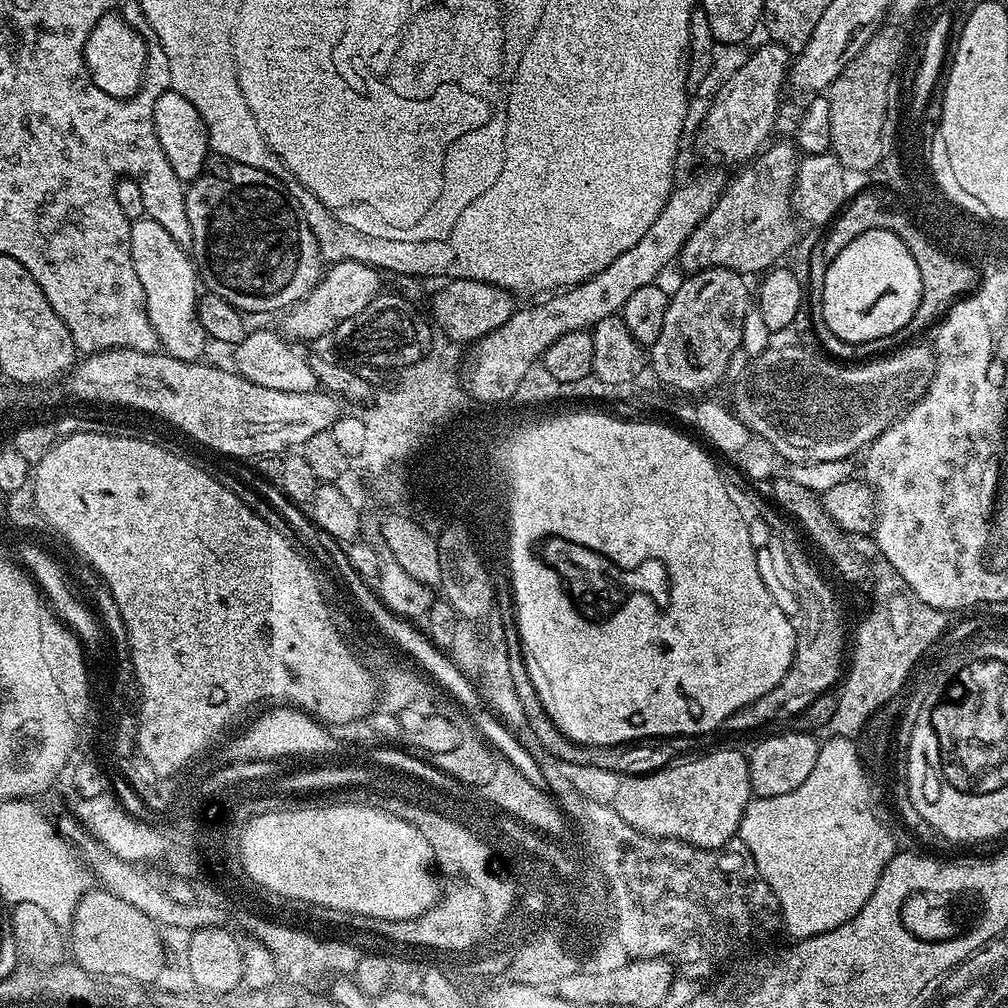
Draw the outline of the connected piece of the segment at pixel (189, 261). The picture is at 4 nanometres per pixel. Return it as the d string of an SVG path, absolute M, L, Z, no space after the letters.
M145 218L131 221L131 225L130 258L134 258L134 271L142 282L142 294L146 294L146 314L158 334L160 348L179 360L199 361L206 337L196 313L198 273L189 249L178 246L158 222Z

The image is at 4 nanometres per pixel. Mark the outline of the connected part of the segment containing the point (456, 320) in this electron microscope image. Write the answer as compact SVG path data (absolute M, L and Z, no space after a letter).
M458 279L447 281L446 288L438 291L431 304L433 325L454 342L475 343L488 336L498 326L508 322L516 311L518 304L514 302L513 293L492 283L477 280Z

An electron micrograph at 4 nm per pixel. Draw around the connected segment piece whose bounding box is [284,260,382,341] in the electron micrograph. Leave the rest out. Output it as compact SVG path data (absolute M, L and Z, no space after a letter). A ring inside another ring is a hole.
M343 260L331 265L304 299L287 309L285 316L288 317L284 320L284 328L289 332L287 335L296 341L316 340L327 332L328 335L335 333L337 326L346 322L346 318L354 318L354 314L360 314L374 297L381 295L380 276L377 269L362 262Z

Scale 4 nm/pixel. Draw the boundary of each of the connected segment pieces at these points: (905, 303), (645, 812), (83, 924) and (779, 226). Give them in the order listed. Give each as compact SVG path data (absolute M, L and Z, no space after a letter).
M866 230L838 258L827 261L822 286L824 324L848 343L870 342L902 330L922 298L922 278L914 254L890 230Z
M736 748L712 751L705 751L683 762L673 762L667 768L659 768L645 776L623 777L614 797L614 807L618 814L622 814L622 822L634 826L634 830L647 836L657 836L663 840L685 840L699 848L723 848L731 845L739 833L748 802L754 796L750 786L748 756Z
M96 886L84 893L74 910L70 956L78 967L91 974L119 976L148 986L152 984L151 980L159 978L164 968L164 944L159 931L156 921L137 907Z
M769 143L747 166L741 167L737 176L731 177L730 183L718 202L706 214L703 222L690 234L686 246L681 250L678 264L685 268L685 273L702 272L705 268L729 268L741 274L757 272L763 274L783 261L790 246L798 240L796 224L798 217L792 207L792 190L796 186L798 167L798 149L795 143Z

